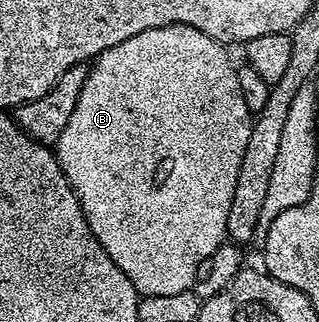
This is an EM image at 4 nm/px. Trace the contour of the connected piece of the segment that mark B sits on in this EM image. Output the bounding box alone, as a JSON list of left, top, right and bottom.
[55,23,254,297]

